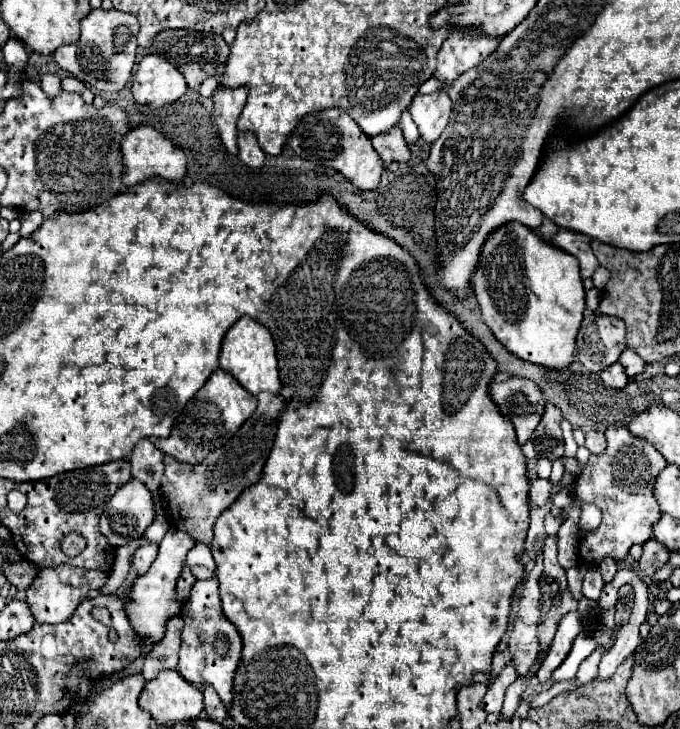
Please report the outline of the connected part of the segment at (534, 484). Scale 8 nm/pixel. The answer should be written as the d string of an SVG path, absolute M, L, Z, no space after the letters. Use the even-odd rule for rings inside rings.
M534 478L530 482L530 504L532 506L544 506L548 500L550 500L550 494L552 494L554 486L550 480L544 480L544 478Z

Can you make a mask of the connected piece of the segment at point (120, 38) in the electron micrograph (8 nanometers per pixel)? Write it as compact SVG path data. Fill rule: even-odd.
M94 8L88 16L80 22L80 38L76 44L58 48L54 52L54 60L58 66L70 74L74 74L78 80L82 80L86 86L92 86L100 92L118 92L126 86L126 82L132 76L134 60L136 60L136 34L138 34L138 20L126 12L118 12L114 8Z

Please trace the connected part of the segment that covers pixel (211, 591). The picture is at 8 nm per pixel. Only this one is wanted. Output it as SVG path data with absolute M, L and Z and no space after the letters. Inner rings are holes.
M216 576L210 580L196 580L190 592L188 602L182 606L180 618L184 620L182 628L182 648L178 672L192 684L212 684L218 696L230 704L234 702L234 674L238 670L242 658L242 636L236 626L224 616L218 596L218 580Z

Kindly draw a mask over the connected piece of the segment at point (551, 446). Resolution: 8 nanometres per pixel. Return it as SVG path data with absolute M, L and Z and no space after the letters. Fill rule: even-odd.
M548 404L546 412L542 416L542 422L536 428L536 434L530 436L530 440L522 446L522 452L526 458L548 458L556 460L564 454L564 440L562 440L562 412L560 408Z

